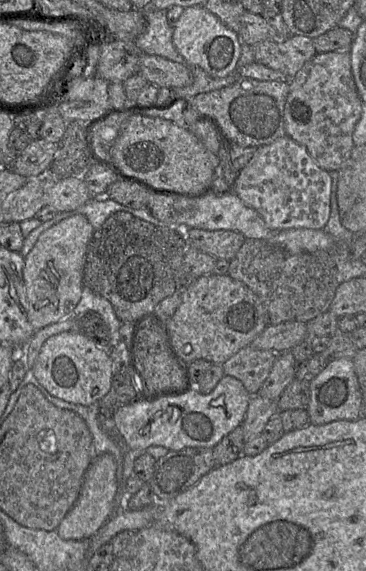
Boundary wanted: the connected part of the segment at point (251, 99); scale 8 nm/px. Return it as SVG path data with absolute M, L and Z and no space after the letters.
M239 78L220 89L198 94L189 101L203 120L215 122L221 131L221 141L243 147L260 147L286 135L284 107L289 93L289 81L259 81Z

